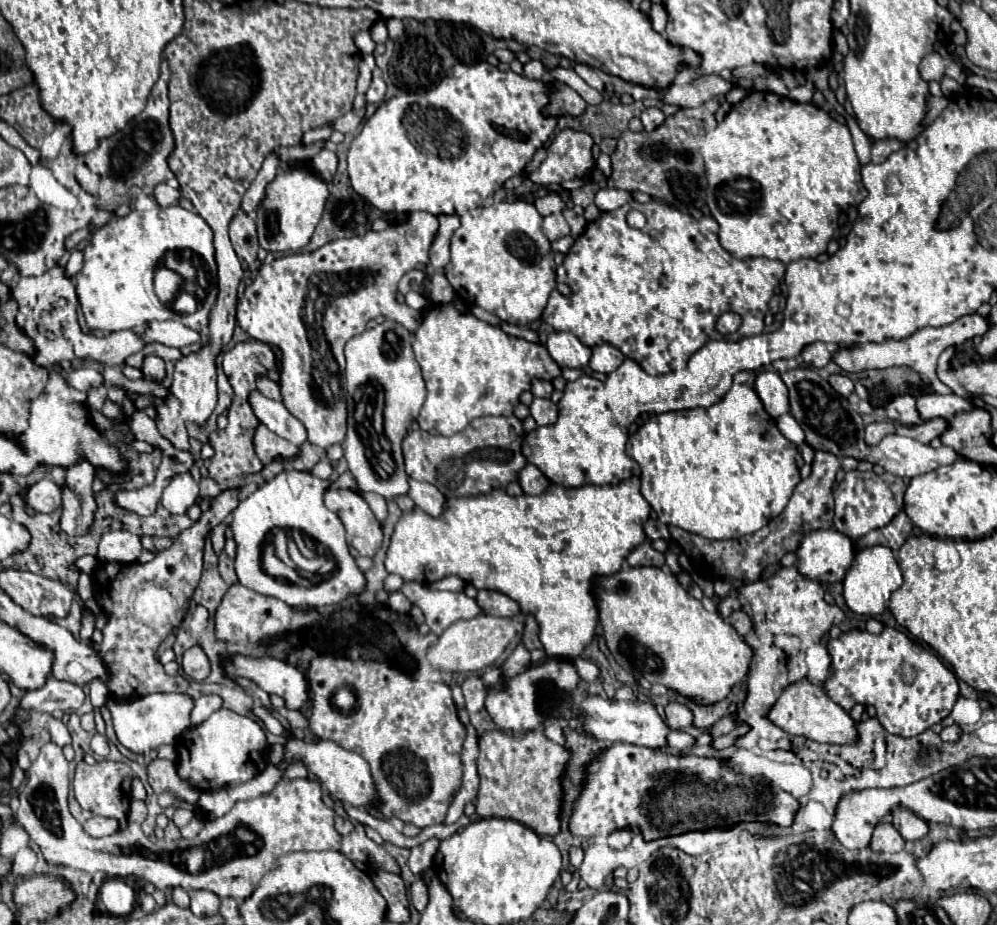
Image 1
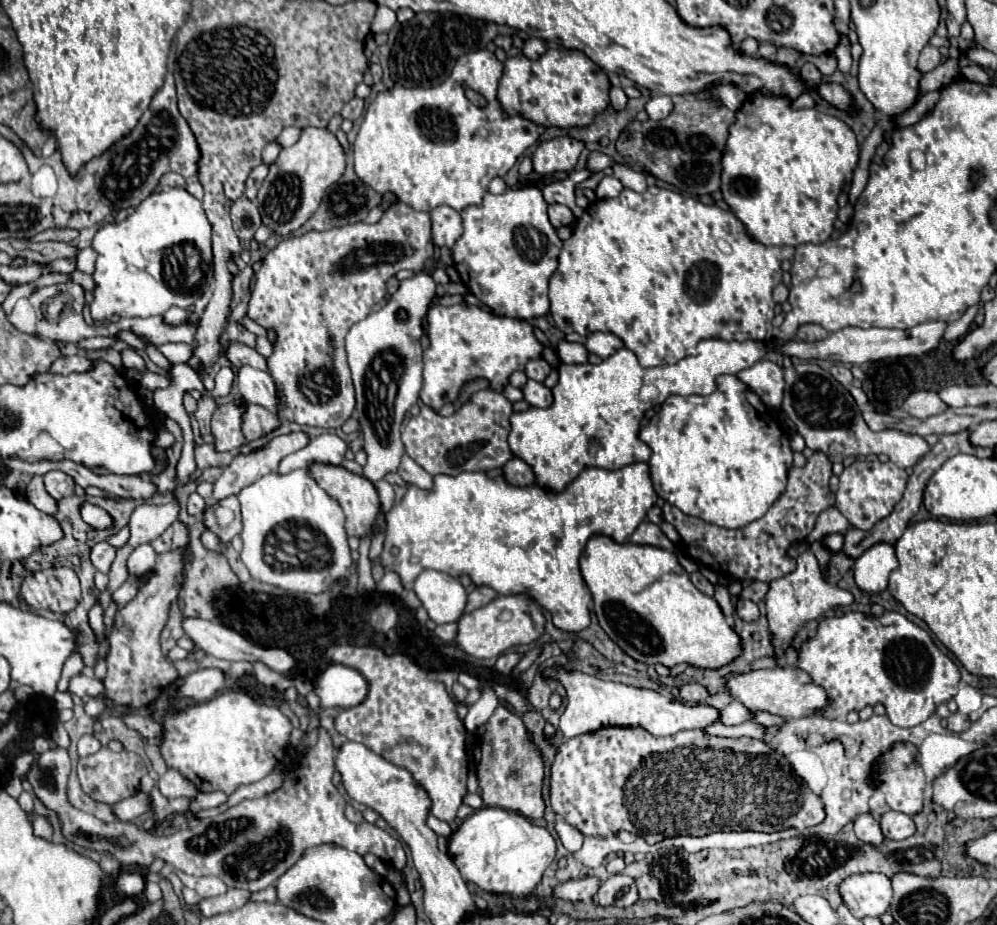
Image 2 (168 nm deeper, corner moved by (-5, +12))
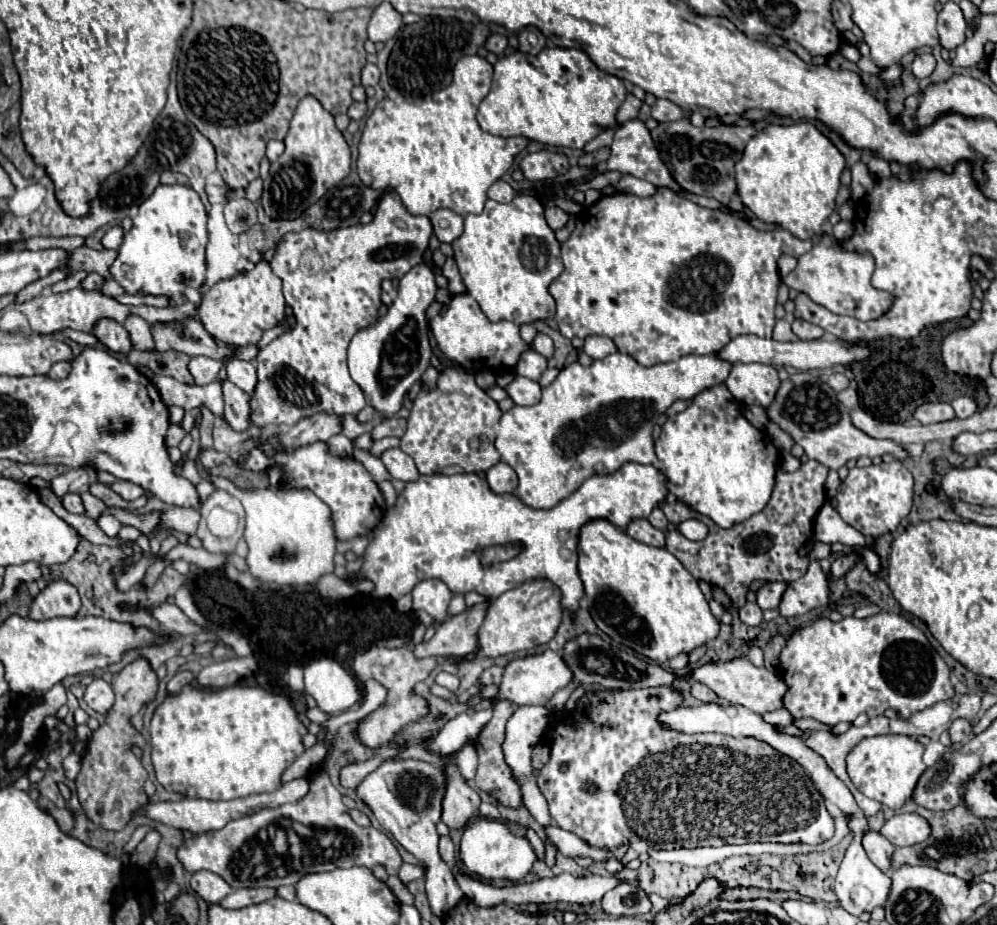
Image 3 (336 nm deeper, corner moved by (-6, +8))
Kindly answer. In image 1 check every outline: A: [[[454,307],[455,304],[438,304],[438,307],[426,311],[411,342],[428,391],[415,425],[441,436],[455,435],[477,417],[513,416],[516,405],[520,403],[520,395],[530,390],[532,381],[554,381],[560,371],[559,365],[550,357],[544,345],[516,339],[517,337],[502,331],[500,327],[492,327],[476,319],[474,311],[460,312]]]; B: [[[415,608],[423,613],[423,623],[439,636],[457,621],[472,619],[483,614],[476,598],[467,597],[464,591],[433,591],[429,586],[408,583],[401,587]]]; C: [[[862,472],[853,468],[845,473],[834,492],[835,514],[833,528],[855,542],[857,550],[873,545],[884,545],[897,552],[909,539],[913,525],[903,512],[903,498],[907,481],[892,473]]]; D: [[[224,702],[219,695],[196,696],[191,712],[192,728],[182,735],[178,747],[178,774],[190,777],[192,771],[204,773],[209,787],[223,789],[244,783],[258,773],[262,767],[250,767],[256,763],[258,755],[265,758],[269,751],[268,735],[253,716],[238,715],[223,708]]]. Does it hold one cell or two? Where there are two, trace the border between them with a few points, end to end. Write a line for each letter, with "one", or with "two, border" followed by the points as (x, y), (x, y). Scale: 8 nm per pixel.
A: one
B: one
C: two, border (902, 511), (888, 523), (869, 530), (855, 542)
D: two, border (222, 708), (214, 710), (204, 720), (192, 726)

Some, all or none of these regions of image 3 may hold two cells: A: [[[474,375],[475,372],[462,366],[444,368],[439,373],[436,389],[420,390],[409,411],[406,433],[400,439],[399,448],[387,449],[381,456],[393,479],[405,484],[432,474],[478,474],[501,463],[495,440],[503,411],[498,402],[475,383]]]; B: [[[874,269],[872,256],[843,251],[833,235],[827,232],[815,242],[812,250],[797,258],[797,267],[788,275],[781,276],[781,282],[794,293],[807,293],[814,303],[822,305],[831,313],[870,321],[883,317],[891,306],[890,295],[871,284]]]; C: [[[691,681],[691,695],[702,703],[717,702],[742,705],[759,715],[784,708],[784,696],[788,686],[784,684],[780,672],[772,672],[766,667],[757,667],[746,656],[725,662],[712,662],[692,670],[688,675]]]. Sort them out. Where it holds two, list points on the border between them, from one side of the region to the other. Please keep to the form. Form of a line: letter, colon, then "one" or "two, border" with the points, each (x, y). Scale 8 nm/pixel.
A: two, border (398, 448), (401, 448), (409, 456), (421, 475)
B: one
C: two, border (691, 682), (696, 681), (705, 684), (718, 699)

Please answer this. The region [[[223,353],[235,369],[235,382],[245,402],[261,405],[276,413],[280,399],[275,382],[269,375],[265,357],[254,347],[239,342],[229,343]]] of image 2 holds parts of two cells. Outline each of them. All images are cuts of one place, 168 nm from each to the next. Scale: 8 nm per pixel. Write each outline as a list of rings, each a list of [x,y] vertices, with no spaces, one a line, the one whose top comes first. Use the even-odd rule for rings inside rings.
[[[232,342],[223,349],[225,357],[229,359],[233,369],[238,369],[241,365],[249,365],[260,371],[268,371],[267,361],[263,355],[257,352],[254,347],[248,347],[243,343]]]
[[[241,365],[235,369],[236,383],[239,393],[245,402],[261,405],[276,413],[279,404],[277,388],[268,371],[260,371],[249,365]]]

